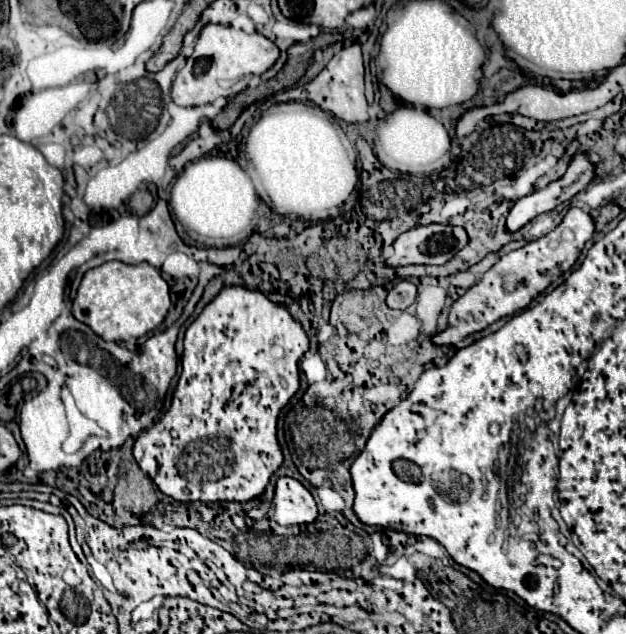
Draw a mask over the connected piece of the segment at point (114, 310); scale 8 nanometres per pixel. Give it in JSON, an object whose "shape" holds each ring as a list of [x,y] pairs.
{"shape":[[[113,260],[91,268],[83,276],[77,298],[73,300],[73,316],[87,324],[103,340],[127,342],[129,338],[145,336],[157,328],[163,322],[169,306],[169,286],[157,268],[147,262],[131,266]]]}

